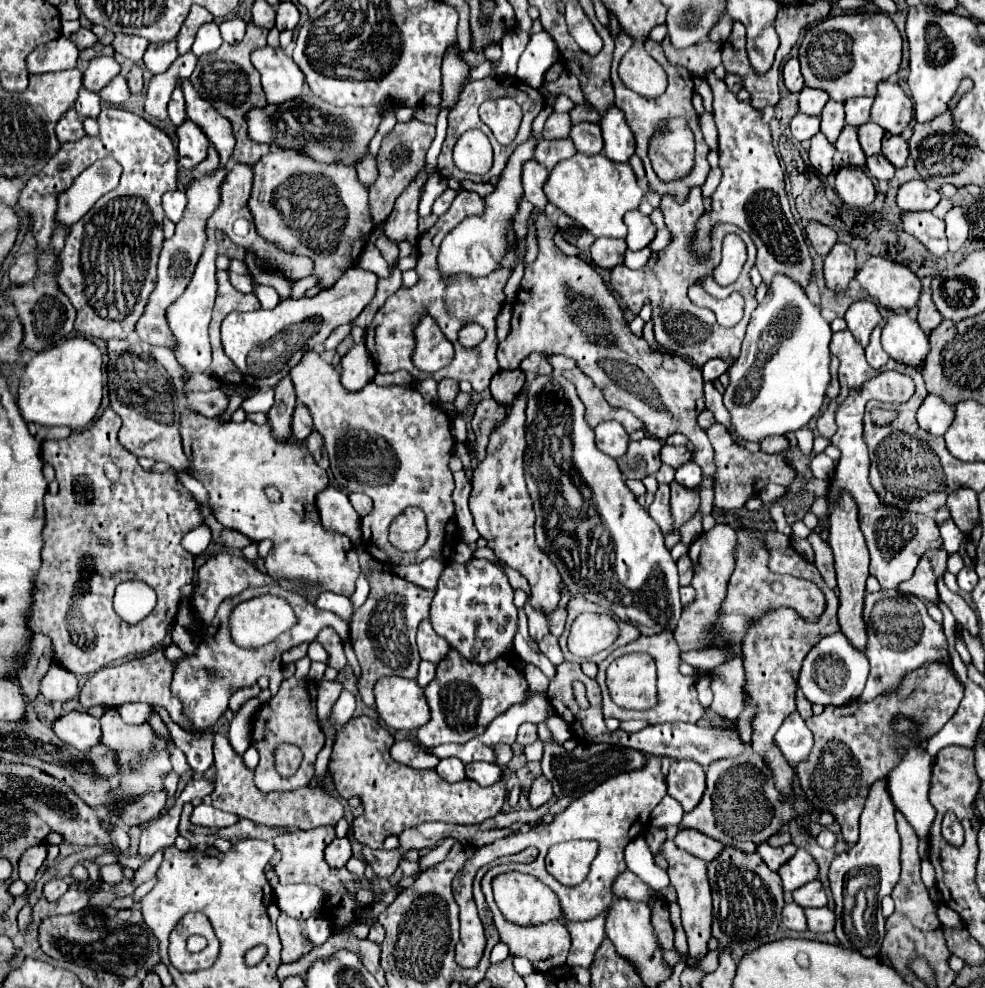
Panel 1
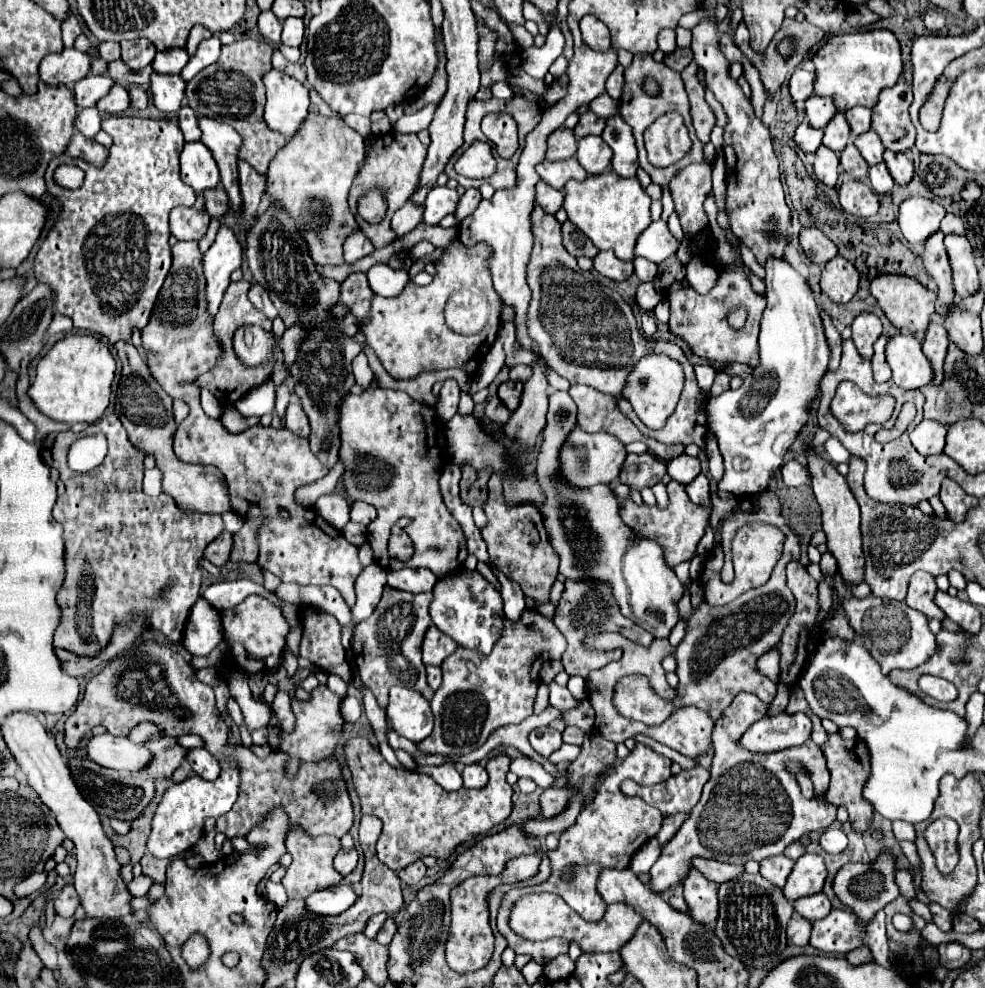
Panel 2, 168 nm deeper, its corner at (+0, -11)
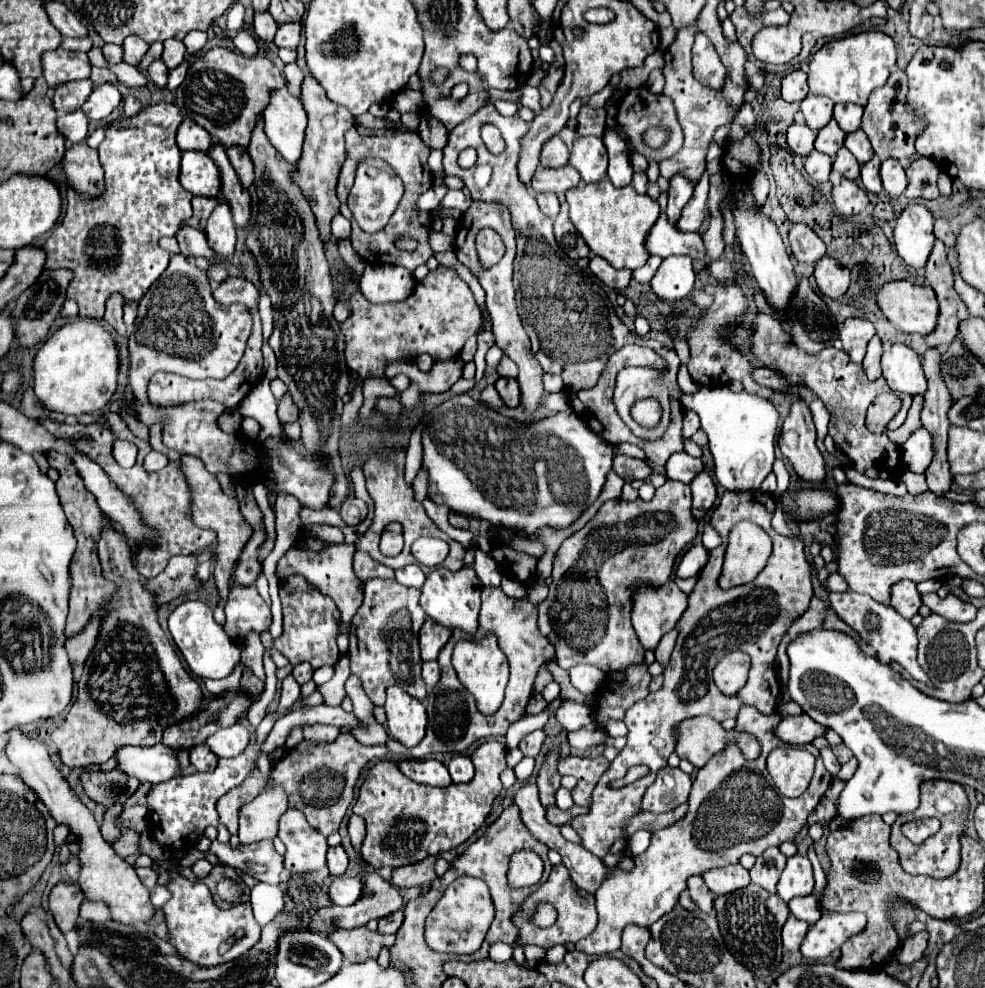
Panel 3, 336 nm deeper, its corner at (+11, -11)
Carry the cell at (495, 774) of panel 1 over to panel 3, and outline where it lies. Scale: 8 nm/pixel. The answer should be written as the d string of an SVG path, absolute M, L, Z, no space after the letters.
M455 755L447 765L453 783L467 783L473 779L473 763L467 755Z

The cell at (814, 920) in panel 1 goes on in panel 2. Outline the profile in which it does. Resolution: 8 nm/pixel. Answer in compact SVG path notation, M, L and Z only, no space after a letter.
M832 909L828 917L820 919L814 923L814 929L812 929L812 937L810 937L810 945L814 949L820 949L820 951L826 951L826 953L842 953L846 955L848 951L856 949L856 947L862 947L862 945L868 945L870 951L872 951L872 957L878 965L882 967L888 967L888 969L894 969L896 967L896 959L892 957L890 949L888 949L888 937L886 937L886 914L883 910L878 911L868 923L862 923L858 921L852 911L848 909Z

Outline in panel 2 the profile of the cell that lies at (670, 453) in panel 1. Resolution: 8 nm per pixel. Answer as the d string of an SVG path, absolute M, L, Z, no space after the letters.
M686 453L674 457L672 461L668 461L668 475L682 483L682 485L688 485L692 483L692 479L696 479L696 475L700 473L700 461L696 457L690 457Z

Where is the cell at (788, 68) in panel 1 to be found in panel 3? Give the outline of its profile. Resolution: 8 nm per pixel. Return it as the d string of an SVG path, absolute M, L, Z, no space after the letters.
M797 69L791 71L783 77L783 85L781 85L781 95L785 101L801 101L807 95L807 73Z

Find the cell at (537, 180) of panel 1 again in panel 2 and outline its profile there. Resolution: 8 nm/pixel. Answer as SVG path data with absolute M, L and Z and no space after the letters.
M540 181L536 185L536 203L546 213L556 213L562 207L562 203L564 203L564 193L554 189L554 187L548 187L544 181Z

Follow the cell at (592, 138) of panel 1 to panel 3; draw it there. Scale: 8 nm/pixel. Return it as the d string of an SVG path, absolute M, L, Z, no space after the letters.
M577 137L569 163L579 171L585 183L595 183L607 173L607 151L599 137Z

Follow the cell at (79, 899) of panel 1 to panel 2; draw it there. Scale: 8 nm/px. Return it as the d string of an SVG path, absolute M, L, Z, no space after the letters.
M14 713L8 715L2 727L4 741L14 755L20 771L24 773L30 787L40 795L42 803L46 803L52 813L56 815L56 821L64 835L74 841L76 845L76 859L78 867L74 873L74 887L80 895L82 907L86 909L88 917L100 917L100 919L120 919L132 913L130 901L132 893L128 891L128 883L122 879L122 865L116 861L114 845L106 837L100 817L96 809L80 795L80 789L76 787L68 759L60 753L54 739L46 733L42 723L32 713Z

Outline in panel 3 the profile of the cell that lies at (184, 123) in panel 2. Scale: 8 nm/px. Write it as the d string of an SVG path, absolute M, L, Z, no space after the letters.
M183 117L181 127L177 129L177 145L181 151L195 149L207 153L207 149L211 147L211 135L203 127L193 123L193 119Z

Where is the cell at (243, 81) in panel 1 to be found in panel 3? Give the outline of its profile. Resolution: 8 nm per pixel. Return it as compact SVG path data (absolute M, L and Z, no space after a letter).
M213 47L203 53L191 67L185 81L177 87L175 103L203 129L211 133L223 147L249 147L251 133L259 121L259 113L269 101L273 87L283 87L281 71L263 55L245 57L225 47Z

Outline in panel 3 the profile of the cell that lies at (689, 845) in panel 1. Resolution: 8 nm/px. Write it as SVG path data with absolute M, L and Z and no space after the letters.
M739 863L721 869L709 869L701 877L713 895L725 895L729 891L741 889L751 883L749 871L743 869Z

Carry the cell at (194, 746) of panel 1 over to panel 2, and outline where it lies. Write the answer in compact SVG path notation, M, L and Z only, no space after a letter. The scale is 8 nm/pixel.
M192 749L190 753L188 753L188 763L190 763L190 767L194 769L194 773L196 775L200 775L202 779L208 779L208 781L212 781L212 779L216 779L218 775L220 775L220 763L214 759L214 755L210 753L210 751L206 751L206 749Z

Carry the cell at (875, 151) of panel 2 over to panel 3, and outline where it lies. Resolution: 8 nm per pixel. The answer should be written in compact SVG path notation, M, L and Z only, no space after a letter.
M857 129L857 131L853 131L845 137L845 147L857 157L857 161L861 165L867 163L873 157L873 147L871 147L867 135L861 129Z

